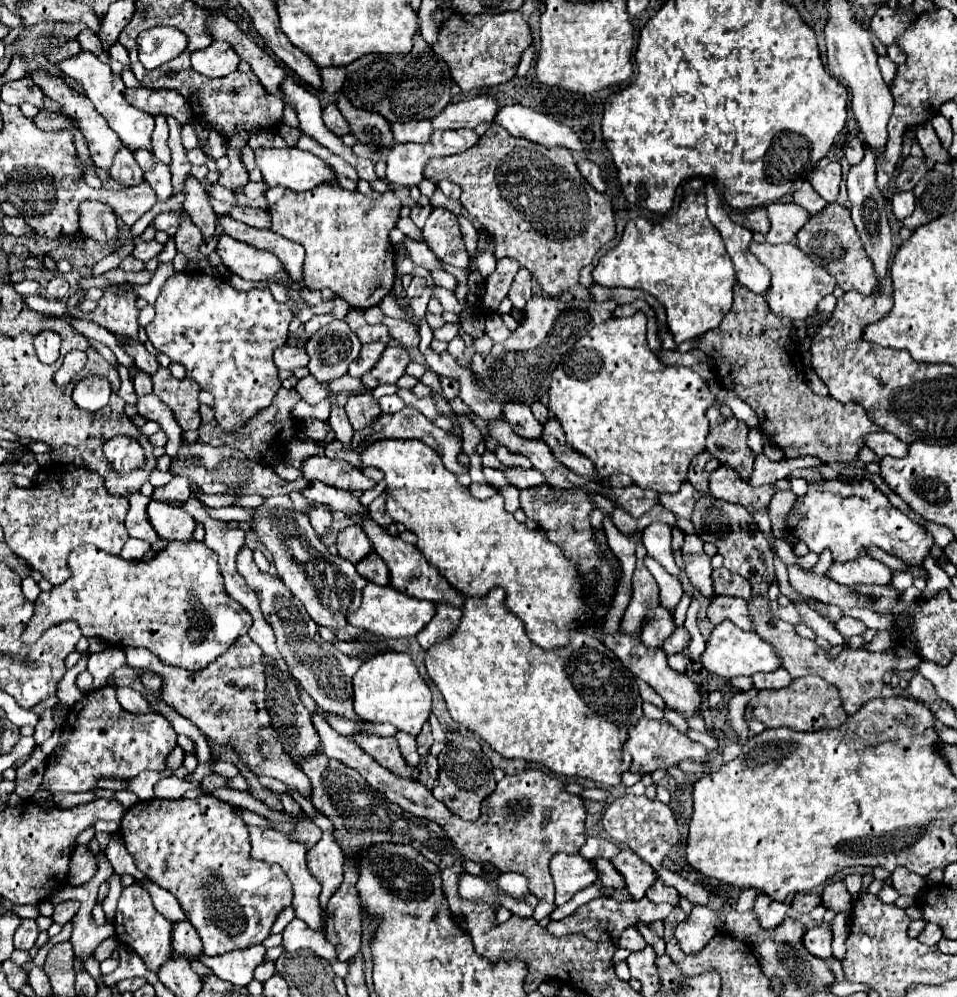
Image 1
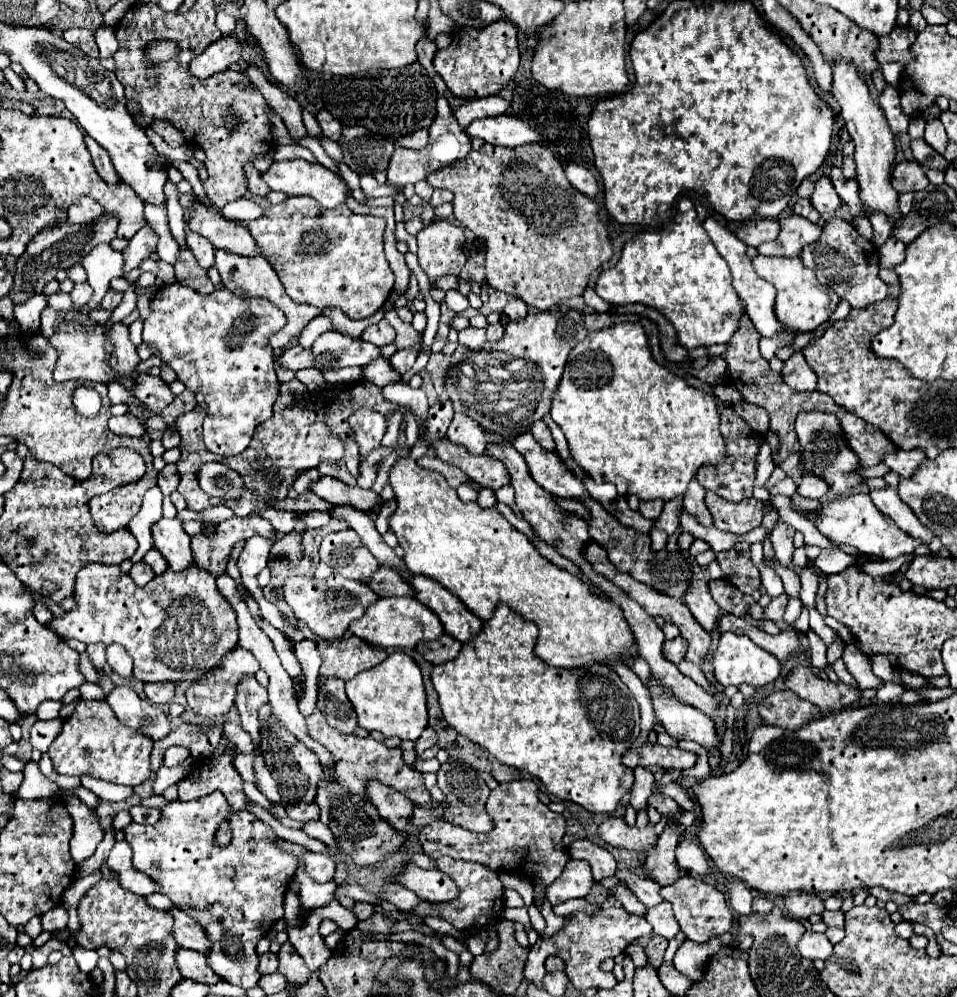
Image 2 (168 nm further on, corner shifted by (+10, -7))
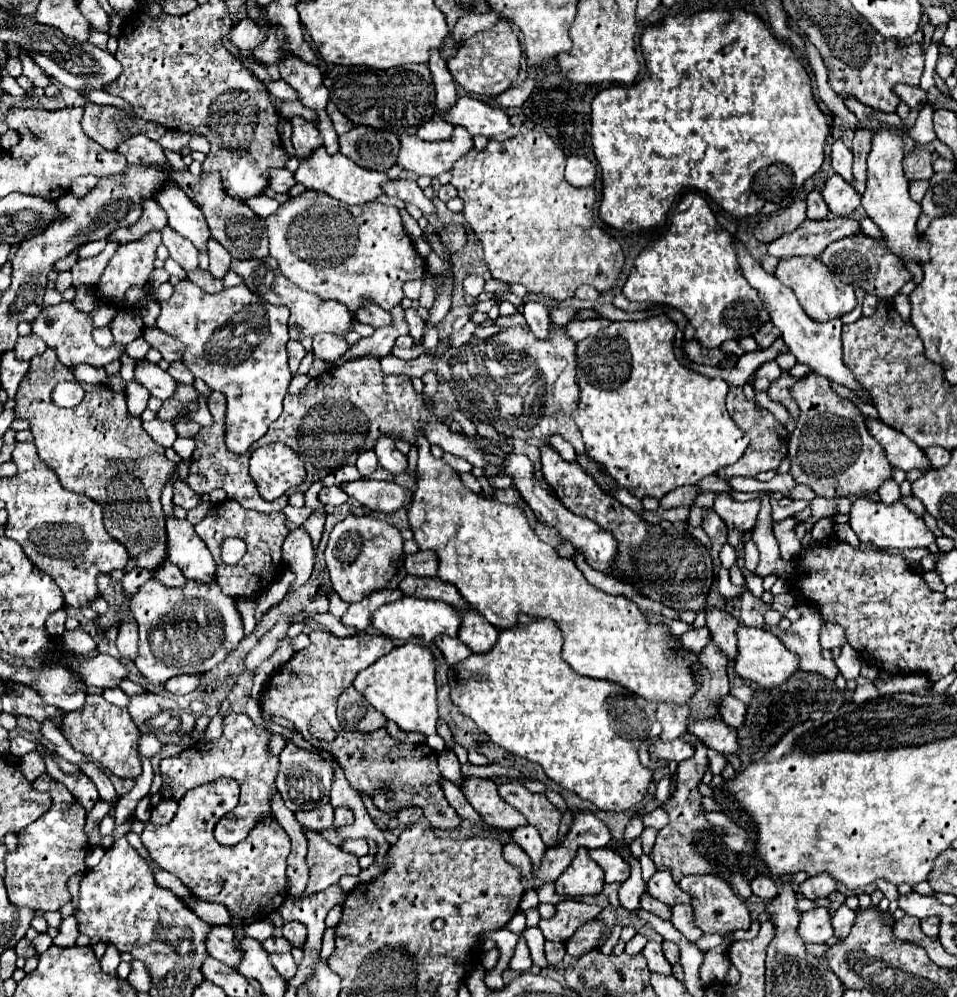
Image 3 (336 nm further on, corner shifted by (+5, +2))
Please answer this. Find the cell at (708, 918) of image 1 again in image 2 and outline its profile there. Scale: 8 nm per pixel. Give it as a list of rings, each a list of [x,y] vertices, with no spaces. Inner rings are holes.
[[[726,932],[722,936],[714,936],[714,938],[710,938],[708,942],[702,942],[702,944],[686,940],[678,948],[678,952],[674,954],[674,960],[672,960],[674,968],[690,980],[700,980],[702,978],[700,976],[700,966],[708,958],[712,958],[722,946],[728,946],[732,942],[734,942],[734,934],[730,934],[730,932]]]

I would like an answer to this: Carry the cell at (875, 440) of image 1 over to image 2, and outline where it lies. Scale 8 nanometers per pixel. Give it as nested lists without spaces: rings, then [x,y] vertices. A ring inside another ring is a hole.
[[[896,450],[896,452],[888,452],[888,456],[884,456],[884,464],[894,470],[896,474],[908,478],[916,472],[918,464],[924,460],[924,452],[920,450],[910,450],[910,452],[904,452],[904,450]]]

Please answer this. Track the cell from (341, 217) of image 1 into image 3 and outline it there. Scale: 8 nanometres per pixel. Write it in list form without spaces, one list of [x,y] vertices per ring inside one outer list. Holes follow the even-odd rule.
[[[305,191],[303,195],[285,201],[277,209],[277,213],[267,217],[267,233],[269,253],[277,259],[281,273],[289,281],[309,293],[319,295],[321,299],[335,299],[339,303],[345,303],[351,313],[355,313],[363,305],[363,297],[369,297],[373,303],[391,311],[403,299],[401,285],[409,279],[423,279],[427,271],[425,259],[417,253],[413,241],[403,229],[399,209],[383,203],[349,207],[339,199],[321,195],[319,191]]]

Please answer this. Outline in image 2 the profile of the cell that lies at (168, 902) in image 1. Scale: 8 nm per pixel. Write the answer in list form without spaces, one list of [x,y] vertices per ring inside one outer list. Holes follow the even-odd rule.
[[[170,908],[166,912],[174,920],[174,936],[176,936],[176,942],[180,946],[192,948],[192,950],[200,950],[200,952],[208,952],[210,950],[212,942],[206,938],[204,930],[190,916],[186,916],[178,908]]]

